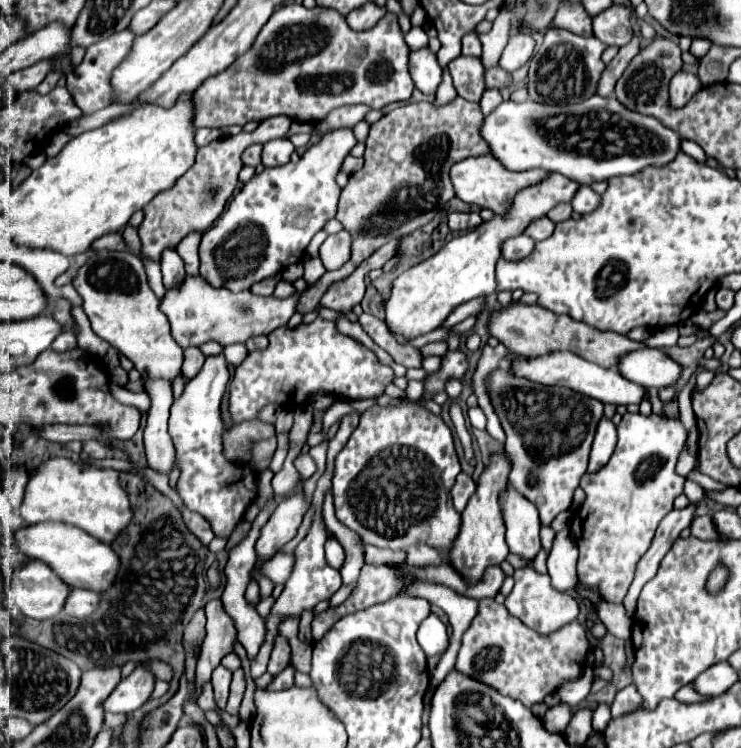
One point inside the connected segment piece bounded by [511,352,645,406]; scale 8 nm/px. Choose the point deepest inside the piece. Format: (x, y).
(560, 368)

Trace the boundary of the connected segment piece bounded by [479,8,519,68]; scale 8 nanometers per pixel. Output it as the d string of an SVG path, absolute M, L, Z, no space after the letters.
M503 8L501 14L497 16L497 20L493 22L491 32L479 34L479 40L483 44L483 56L481 56L481 60L485 62L485 68L497 66L501 50L505 48L505 42L509 40L509 24L511 24L511 18L515 14L519 14L517 8L513 8L513 10Z

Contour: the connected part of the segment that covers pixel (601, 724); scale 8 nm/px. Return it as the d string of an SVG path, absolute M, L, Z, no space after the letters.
M599 704L599 706L595 708L595 712L593 712L593 728L595 728L597 732L603 732L609 720L611 720L609 706L607 706L607 704Z

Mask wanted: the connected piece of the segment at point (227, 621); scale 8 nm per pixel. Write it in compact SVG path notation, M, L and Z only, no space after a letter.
M209 600L205 604L205 616L207 616L205 638L197 660L197 680L195 680L197 696L201 692L201 684L211 680L211 672L219 666L221 658L233 650L233 644L237 642L237 630L233 626L233 620L225 612L221 600Z

